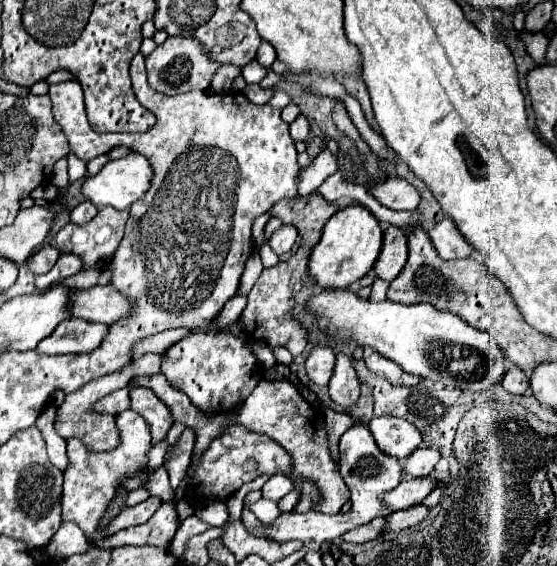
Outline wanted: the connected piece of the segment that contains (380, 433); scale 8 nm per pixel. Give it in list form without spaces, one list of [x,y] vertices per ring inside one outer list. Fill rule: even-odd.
[[[373,417],[369,421],[369,429],[379,445],[379,449],[397,459],[409,457],[421,445],[419,429],[397,417]]]

